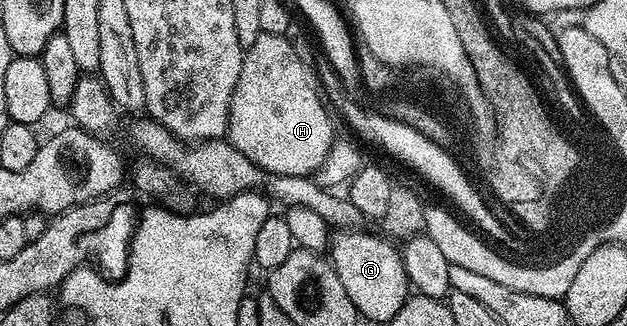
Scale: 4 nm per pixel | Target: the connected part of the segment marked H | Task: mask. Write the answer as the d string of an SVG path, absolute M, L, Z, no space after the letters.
M263 32L242 57L226 136L244 158L266 172L313 177L336 139L329 110L315 73L302 61L290 38Z

